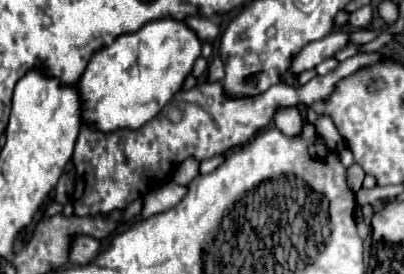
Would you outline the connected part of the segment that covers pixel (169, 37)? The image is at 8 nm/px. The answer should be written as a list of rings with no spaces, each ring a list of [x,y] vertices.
[[[170,17],[150,21],[134,35],[122,35],[122,39],[116,39],[94,55],[78,81],[78,91],[82,91],[82,101],[86,103],[82,109],[84,121],[98,123],[102,131],[136,131],[154,119],[174,93],[182,89],[182,83],[200,53],[202,41],[198,35],[184,21]]]

